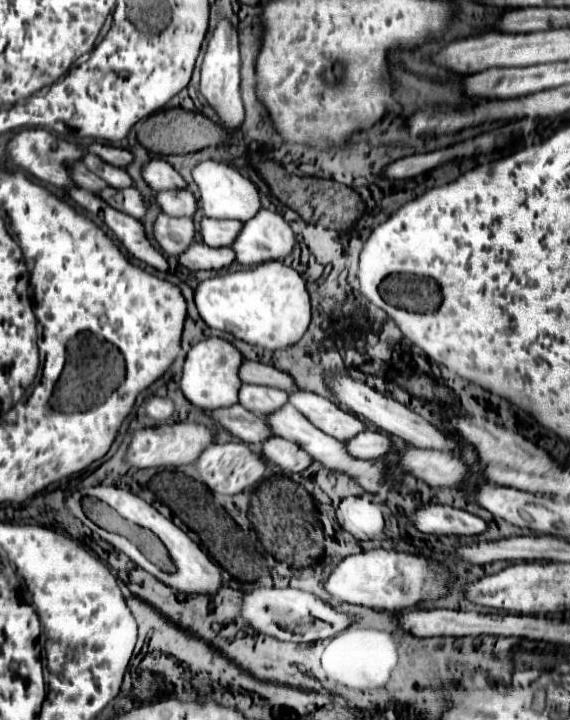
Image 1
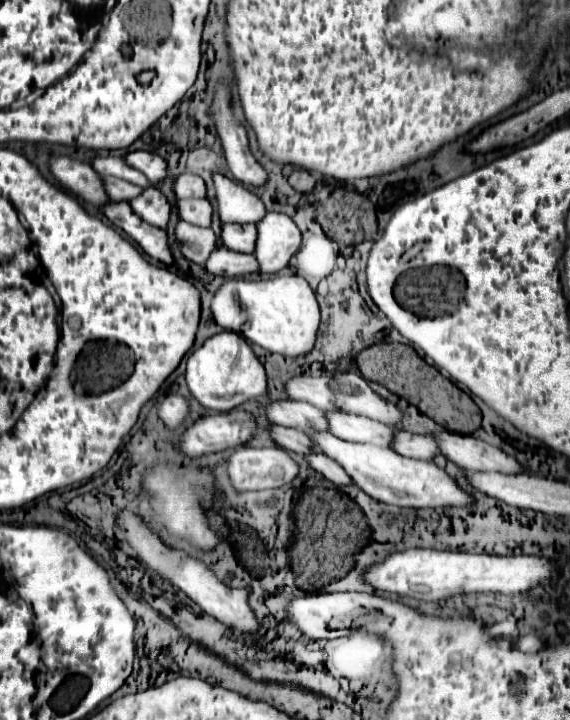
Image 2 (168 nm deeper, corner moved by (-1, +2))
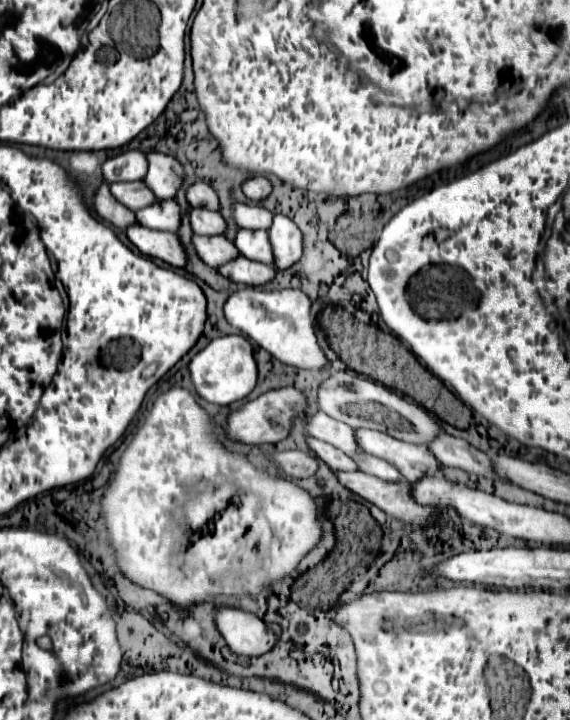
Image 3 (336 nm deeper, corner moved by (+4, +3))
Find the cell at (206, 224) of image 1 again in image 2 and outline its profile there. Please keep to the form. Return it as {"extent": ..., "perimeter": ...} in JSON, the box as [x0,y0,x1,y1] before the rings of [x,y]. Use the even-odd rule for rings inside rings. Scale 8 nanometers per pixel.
{"extent":[221,224,255,254],"perimeter":[[[223,224],[221,240],[229,250],[253,254],[255,252],[255,224]]]}

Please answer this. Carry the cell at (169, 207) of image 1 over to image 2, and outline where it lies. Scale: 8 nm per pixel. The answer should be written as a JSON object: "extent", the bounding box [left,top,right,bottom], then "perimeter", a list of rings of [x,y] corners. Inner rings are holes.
{"extent":[179,200,213,228],"perimeter":[[[179,200],[179,214],[181,220],[201,226],[201,228],[209,228],[211,226],[211,216],[213,216],[213,208],[207,200]]]}

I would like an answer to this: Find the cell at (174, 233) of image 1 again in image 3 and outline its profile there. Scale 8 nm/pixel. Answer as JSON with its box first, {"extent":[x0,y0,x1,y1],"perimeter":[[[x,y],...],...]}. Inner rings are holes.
{"extent":[192,235,238,267],"perimeter":[[[192,235],[192,245],[196,255],[210,267],[220,267],[222,263],[226,263],[226,259],[234,259],[234,255],[238,255],[234,243],[224,239],[222,235]]]}

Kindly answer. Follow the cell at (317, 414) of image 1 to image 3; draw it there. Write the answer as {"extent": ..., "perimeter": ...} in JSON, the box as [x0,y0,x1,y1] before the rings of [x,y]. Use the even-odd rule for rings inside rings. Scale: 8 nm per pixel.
{"extent":[356,429,438,483],"perimeter":[[[356,429],[356,443],[362,451],[394,463],[410,483],[422,479],[422,475],[438,473],[438,461],[422,445],[404,443],[374,429]]]}

